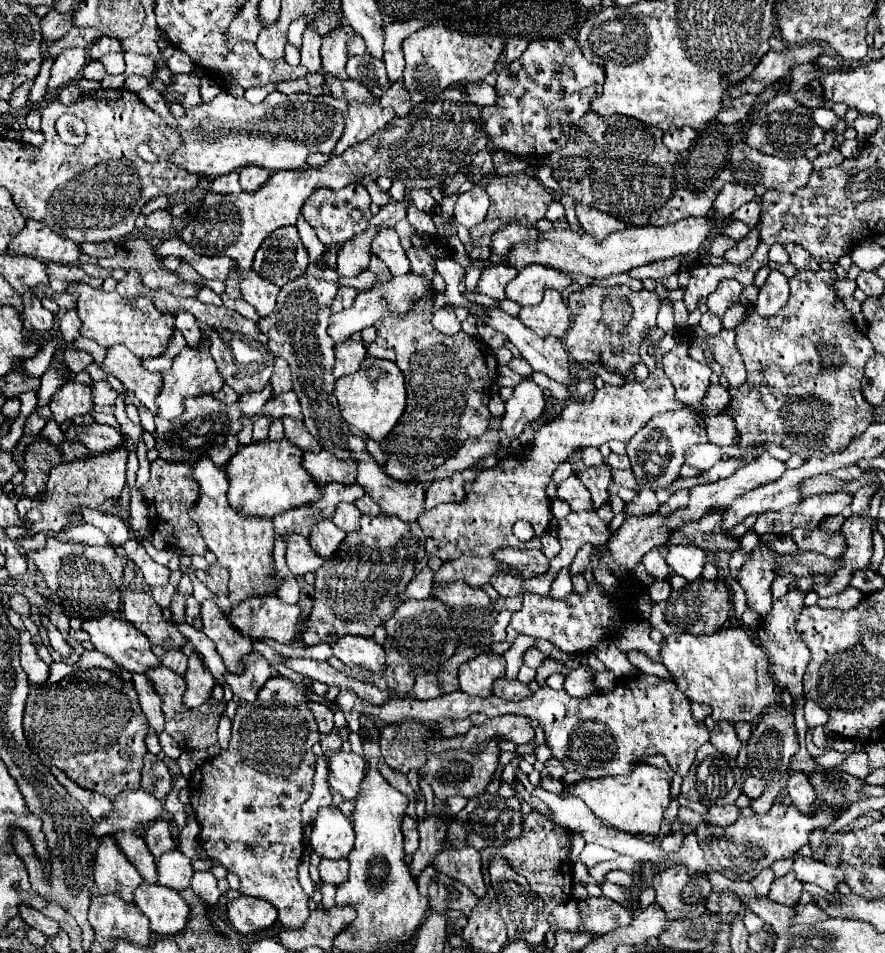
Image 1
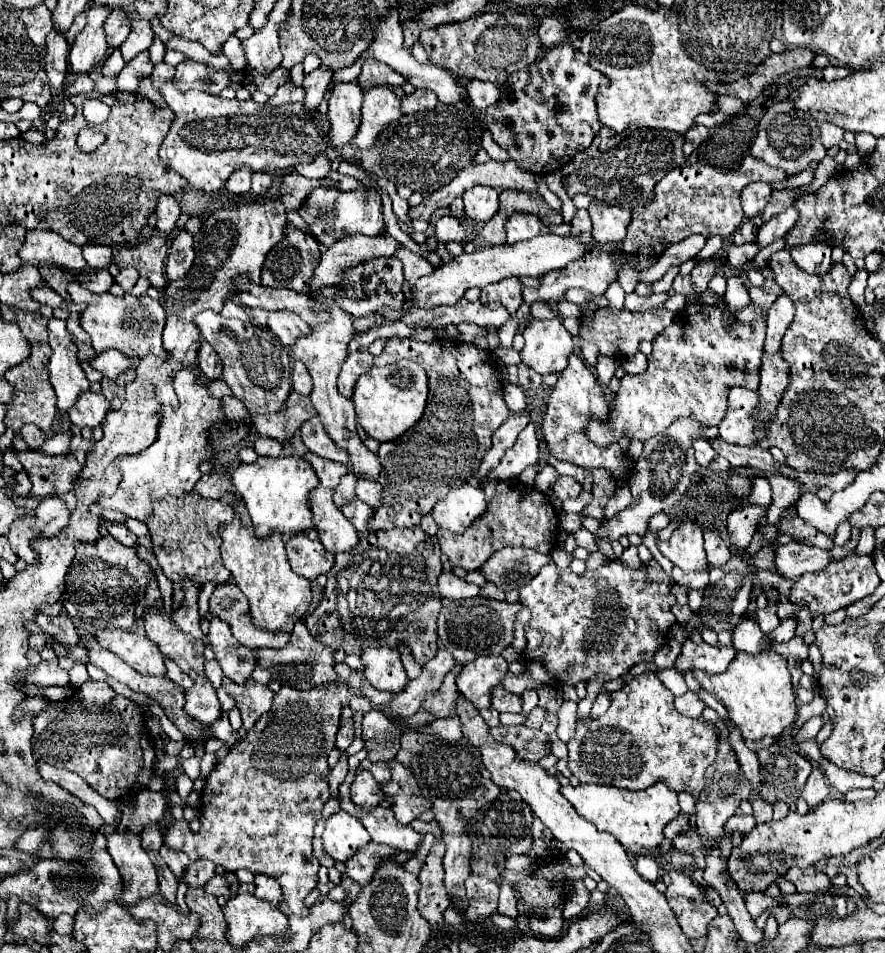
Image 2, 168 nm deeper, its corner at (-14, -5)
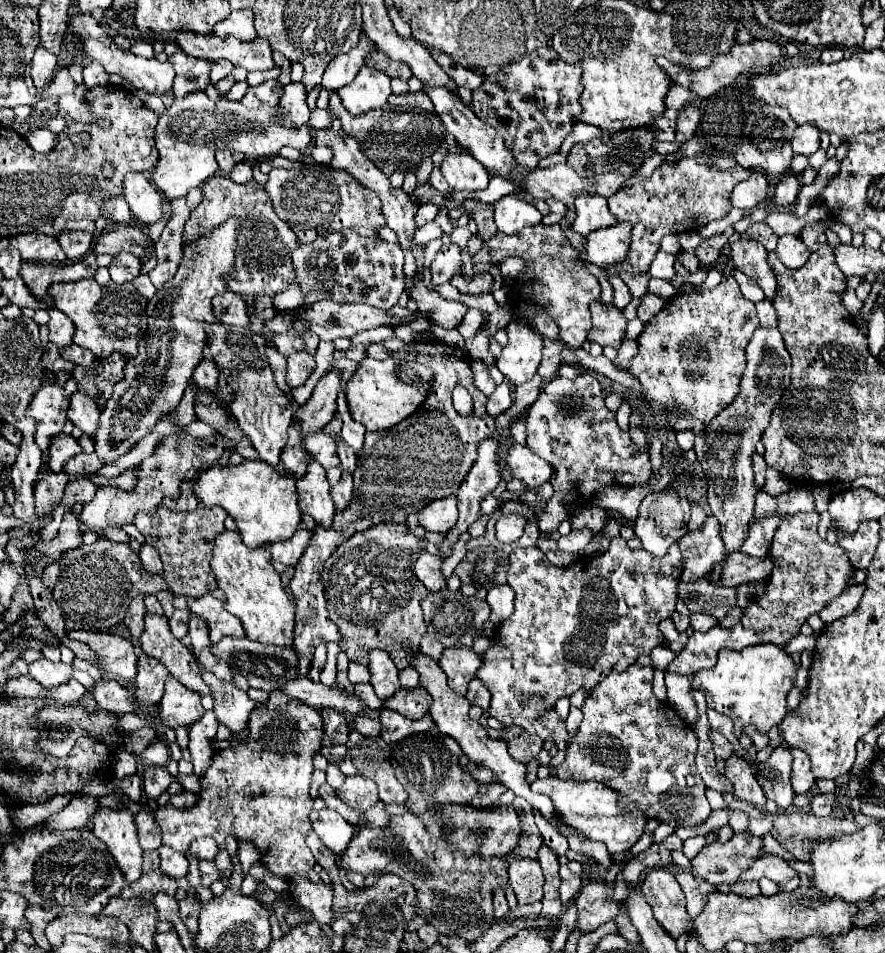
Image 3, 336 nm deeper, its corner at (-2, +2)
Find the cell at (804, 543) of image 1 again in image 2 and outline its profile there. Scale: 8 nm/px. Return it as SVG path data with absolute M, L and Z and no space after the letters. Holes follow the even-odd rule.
M794 541L788 545L776 547L776 567L786 579L792 579L792 581L796 581L796 577L804 573L822 571L830 563L834 563L832 553L810 543Z

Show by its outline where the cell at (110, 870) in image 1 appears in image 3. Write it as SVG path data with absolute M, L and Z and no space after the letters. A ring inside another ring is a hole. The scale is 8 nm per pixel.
M100 808L94 814L92 822L92 832L108 846L124 876L130 882L138 880L142 874L142 848L138 842L138 830L130 808Z

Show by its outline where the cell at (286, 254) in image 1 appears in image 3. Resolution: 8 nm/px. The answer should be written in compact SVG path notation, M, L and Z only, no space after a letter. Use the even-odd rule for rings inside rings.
M214 174L204 184L204 198L202 202L192 210L190 220L184 226L182 234L182 248L186 248L190 242L196 242L202 234L212 232L216 226L224 224L228 218L236 218L240 222L238 226L238 244L236 244L236 268L226 278L226 284L232 292L238 292L242 296L252 294L268 294L276 296L284 292L292 284L292 262L288 262L288 254L298 246L296 234L288 228L286 222L282 222L276 212L272 210L270 198L258 182L248 182L248 186L236 186L228 176Z

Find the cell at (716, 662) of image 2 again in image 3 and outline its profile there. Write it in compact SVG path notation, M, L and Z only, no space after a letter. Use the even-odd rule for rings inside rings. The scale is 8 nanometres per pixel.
M816 512L784 516L778 522L768 552L774 560L774 568L772 574L764 580L764 594L750 598L746 608L742 608L740 622L732 628L714 626L708 632L694 632L688 638L686 648L676 654L676 660L668 666L668 670L692 678L698 670L708 670L716 666L718 652L724 648L744 650L748 646L766 642L786 646L790 638L800 634L800 626L808 620L808 616L818 614L824 604L840 596L842 590L848 586L846 582L852 574L852 566L838 544L828 544L824 538L820 538L819 521L820 514Z

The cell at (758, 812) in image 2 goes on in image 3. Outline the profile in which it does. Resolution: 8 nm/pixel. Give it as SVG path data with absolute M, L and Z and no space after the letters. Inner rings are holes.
M734 810L734 812L730 814L728 826L732 828L734 834L744 832L744 830L746 830L746 824L748 824L748 814L744 814L744 812L740 812L740 810Z

